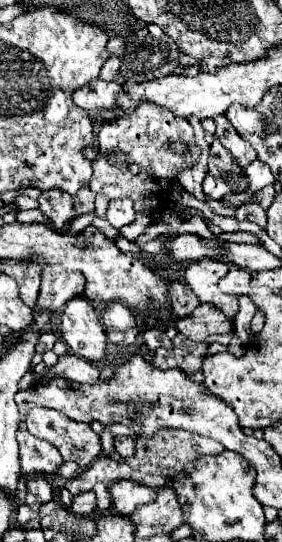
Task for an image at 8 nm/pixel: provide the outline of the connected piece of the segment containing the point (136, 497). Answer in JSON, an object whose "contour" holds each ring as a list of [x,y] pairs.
{"contour":[[[117,481],[109,487],[109,493],[113,497],[113,507],[119,515],[129,515],[135,511],[135,507],[143,503],[153,503],[157,497],[155,489],[137,481]]]}

